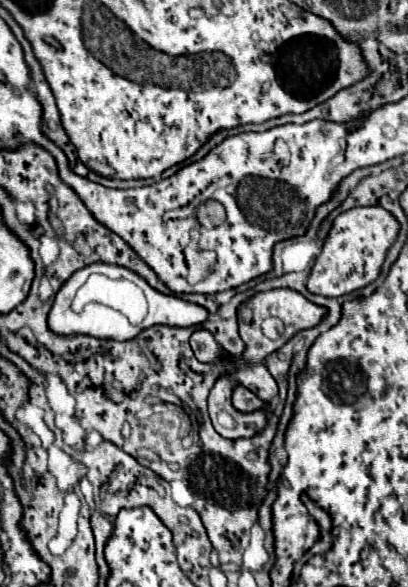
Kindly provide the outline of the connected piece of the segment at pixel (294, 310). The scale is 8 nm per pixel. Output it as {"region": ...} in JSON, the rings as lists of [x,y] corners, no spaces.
{"region":[[[272,289],[256,293],[250,303],[262,303],[262,307],[252,309],[254,321],[264,321],[266,317],[280,317],[286,326],[286,333],[316,327],[328,313],[326,307],[320,307],[308,301],[294,289]]]}

